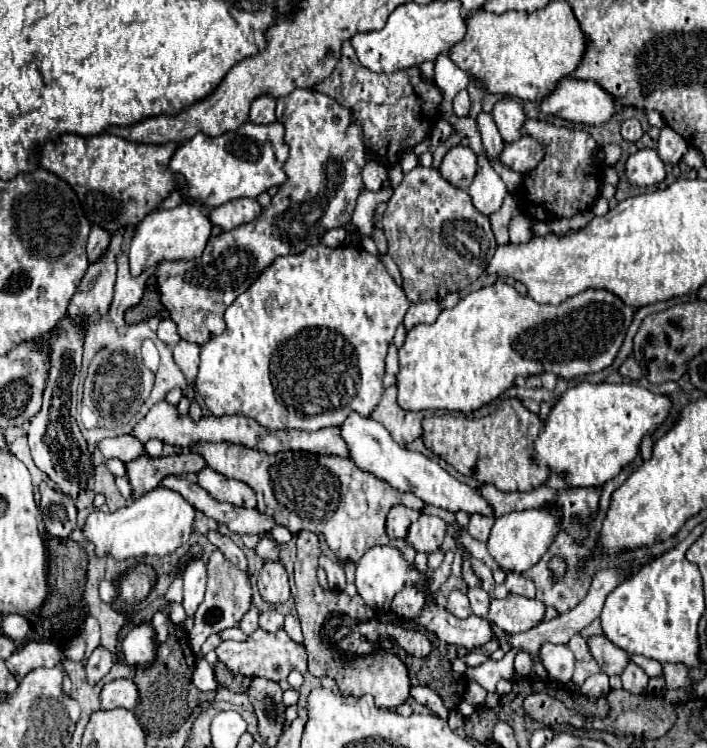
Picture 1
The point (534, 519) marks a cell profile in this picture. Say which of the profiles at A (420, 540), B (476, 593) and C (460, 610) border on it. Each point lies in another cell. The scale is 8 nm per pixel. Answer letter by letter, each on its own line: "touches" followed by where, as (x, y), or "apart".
A: apart
B: apart
C: apart

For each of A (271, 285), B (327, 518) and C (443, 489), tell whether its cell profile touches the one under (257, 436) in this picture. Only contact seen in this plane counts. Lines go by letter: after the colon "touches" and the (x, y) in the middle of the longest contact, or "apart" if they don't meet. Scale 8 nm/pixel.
A: touches (266, 426)
B: touches (269, 452)
C: touches (344, 442)

